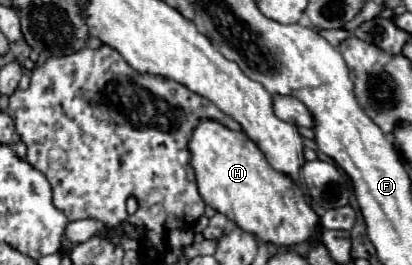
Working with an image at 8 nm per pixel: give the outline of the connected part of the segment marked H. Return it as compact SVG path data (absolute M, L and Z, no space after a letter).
M203 120L193 130L189 150L199 194L207 206L237 222L241 230L255 234L261 242L293 246L313 240L319 216L307 202L303 190L291 176L275 170L257 144L243 132L233 132L219 122Z

